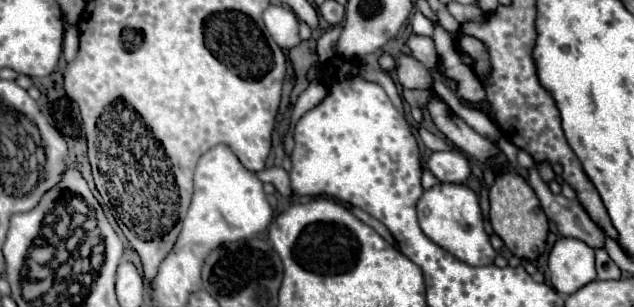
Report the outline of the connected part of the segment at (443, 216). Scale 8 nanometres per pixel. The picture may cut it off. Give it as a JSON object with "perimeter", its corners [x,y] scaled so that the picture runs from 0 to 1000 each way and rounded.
{"perimeter":[[[694,596],[675,622],[669,622],[659,655],[659,720],[666,752],[694,805],[707,811],[716,837],[738,863],[776,863],[782,818],[773,798],[773,779],[763,752],[760,687],[754,668],[754,642],[738,603],[722,596]]]}

